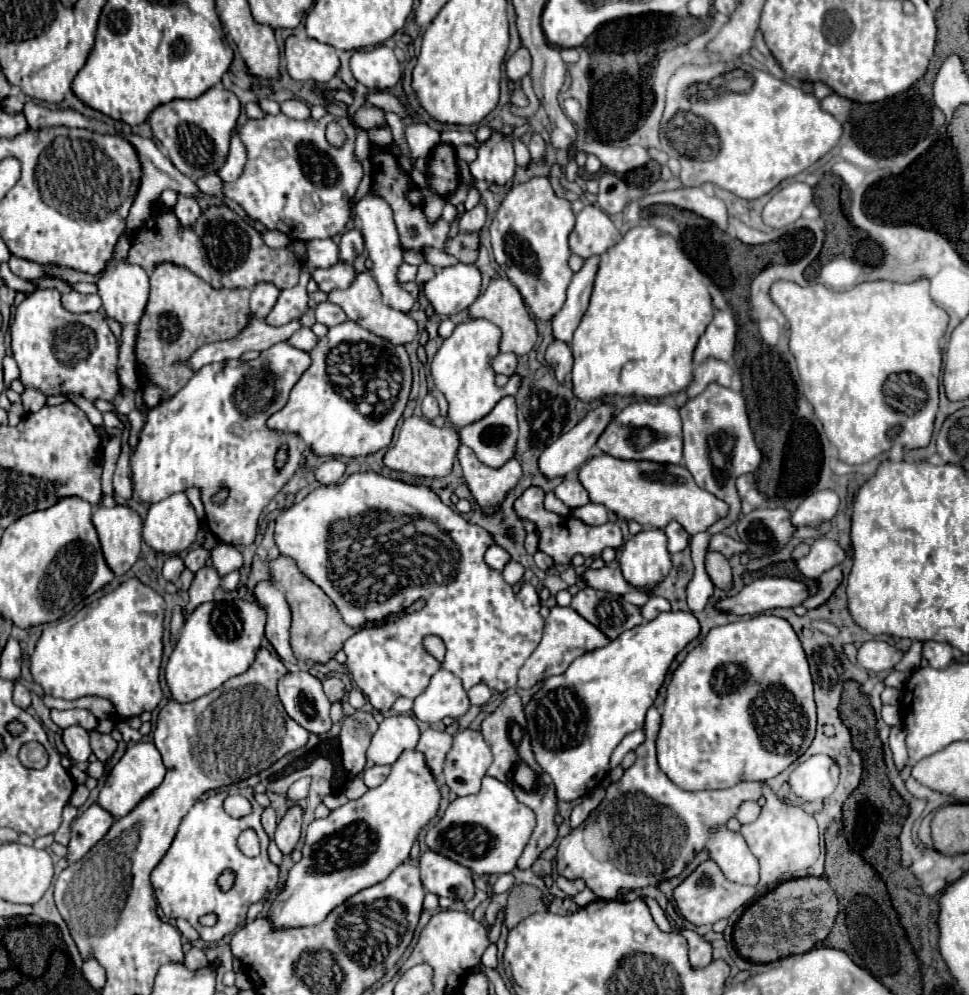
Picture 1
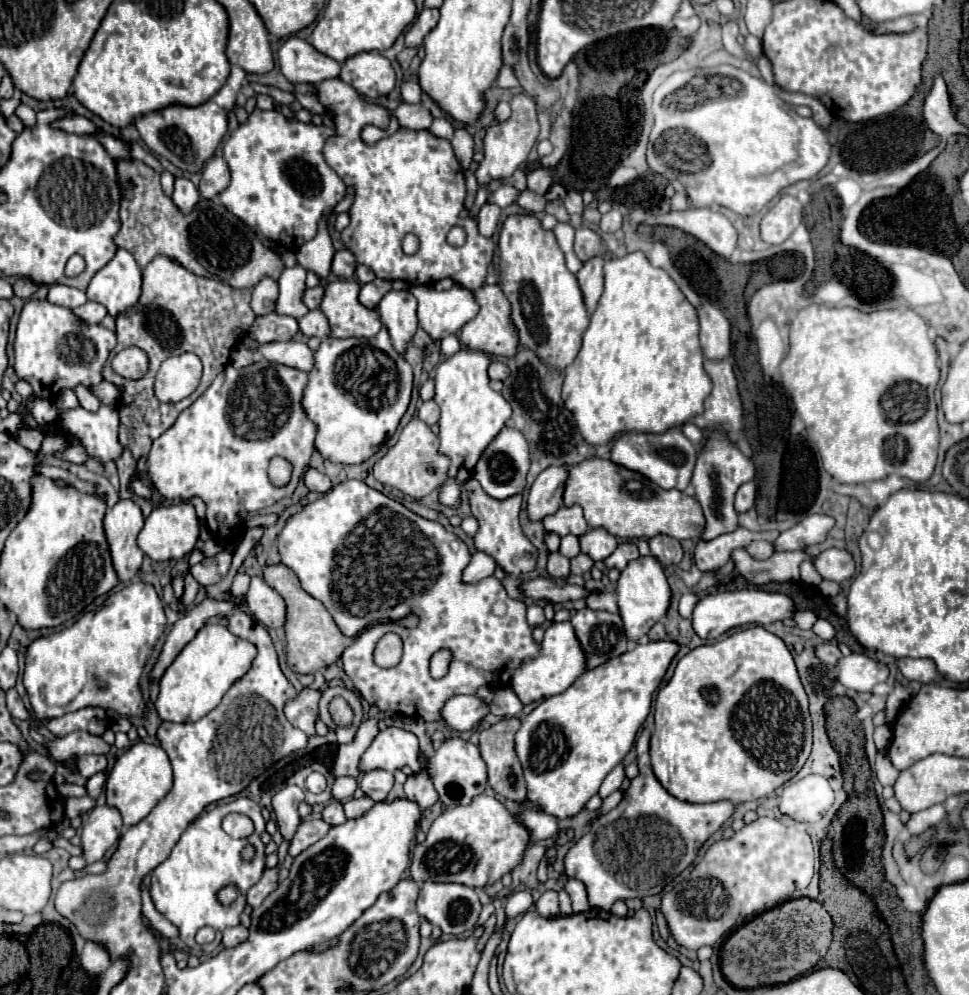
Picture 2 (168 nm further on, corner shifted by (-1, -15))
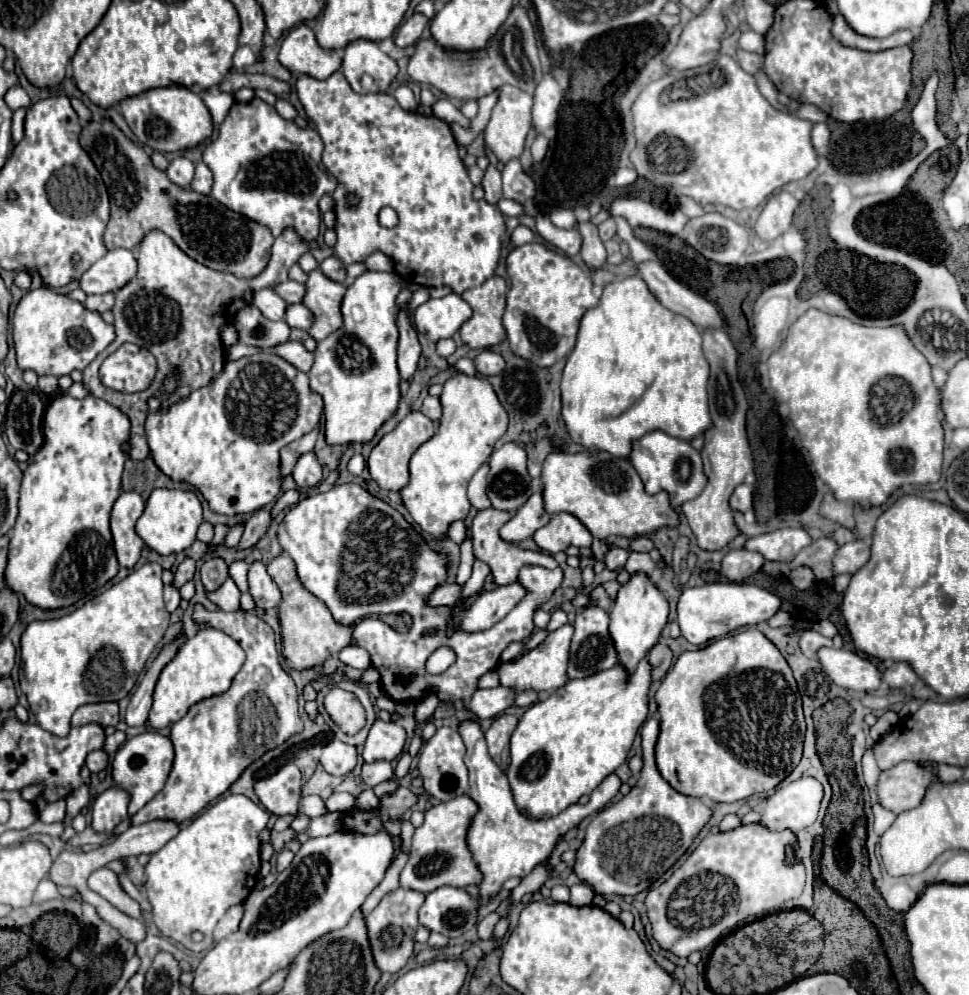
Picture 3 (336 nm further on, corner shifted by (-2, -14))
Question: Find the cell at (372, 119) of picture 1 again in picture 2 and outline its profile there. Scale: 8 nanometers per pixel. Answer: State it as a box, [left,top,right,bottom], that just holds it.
[316,77,494,291]

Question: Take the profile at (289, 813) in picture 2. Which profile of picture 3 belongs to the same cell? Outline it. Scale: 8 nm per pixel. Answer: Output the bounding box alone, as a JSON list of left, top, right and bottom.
[255,764,301,816]

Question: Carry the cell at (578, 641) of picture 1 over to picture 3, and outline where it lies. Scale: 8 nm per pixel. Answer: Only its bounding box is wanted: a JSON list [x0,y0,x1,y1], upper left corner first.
[497,624,571,692]

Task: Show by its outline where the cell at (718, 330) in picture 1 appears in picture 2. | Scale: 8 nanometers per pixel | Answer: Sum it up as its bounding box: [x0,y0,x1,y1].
[696,301,730,359]

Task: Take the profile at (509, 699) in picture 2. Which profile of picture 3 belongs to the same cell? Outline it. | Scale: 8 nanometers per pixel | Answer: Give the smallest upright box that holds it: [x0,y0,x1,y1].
[513,690,539,706]

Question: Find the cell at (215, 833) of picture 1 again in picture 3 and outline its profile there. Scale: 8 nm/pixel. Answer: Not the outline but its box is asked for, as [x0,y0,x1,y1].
[147,796,269,952]

